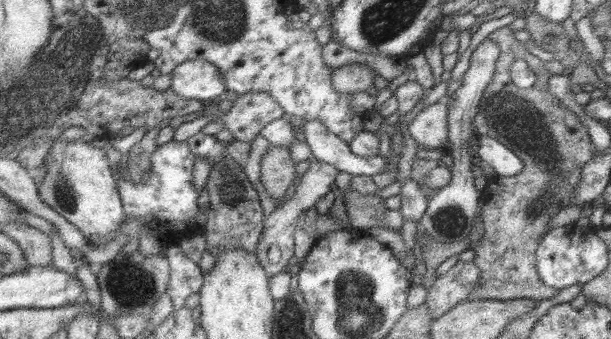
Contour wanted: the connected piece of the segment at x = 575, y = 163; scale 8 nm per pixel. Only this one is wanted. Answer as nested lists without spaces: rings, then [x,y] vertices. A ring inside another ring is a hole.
[[[509,26],[496,29],[487,36],[486,39],[499,45],[501,55],[497,64],[495,64],[495,74],[493,80],[489,82],[477,114],[473,116],[473,125],[476,132],[480,135],[489,135],[506,145],[523,160],[523,169],[521,173],[509,176],[495,175],[494,179],[487,183],[481,196],[478,211],[481,211],[481,225],[485,233],[476,247],[475,266],[480,270],[480,279],[471,292],[471,300],[509,300],[529,298],[537,301],[551,299],[559,293],[554,287],[549,287],[541,281],[536,267],[536,252],[540,245],[540,238],[550,229],[548,222],[553,215],[563,207],[569,207],[574,188],[581,180],[583,166],[595,156],[595,145],[589,131],[581,125],[581,121],[571,113],[567,107],[561,104],[561,101],[549,91],[549,78],[551,72],[547,69],[546,62],[539,57],[527,51],[524,43],[515,38],[515,31]],[[517,59],[524,59],[531,66],[531,69],[537,74],[537,82],[532,88],[521,89],[512,82],[510,72],[511,66]]]

